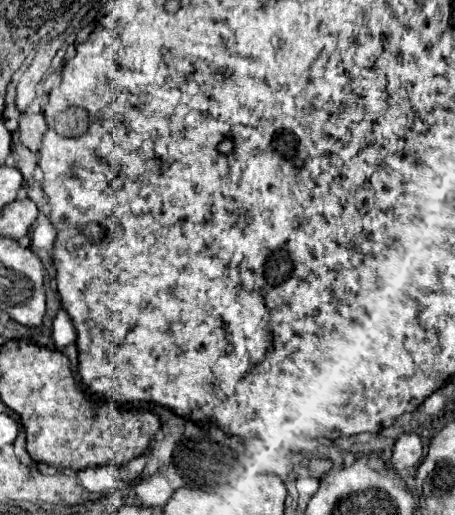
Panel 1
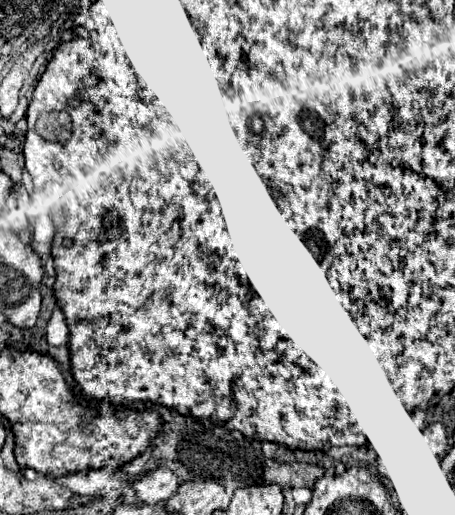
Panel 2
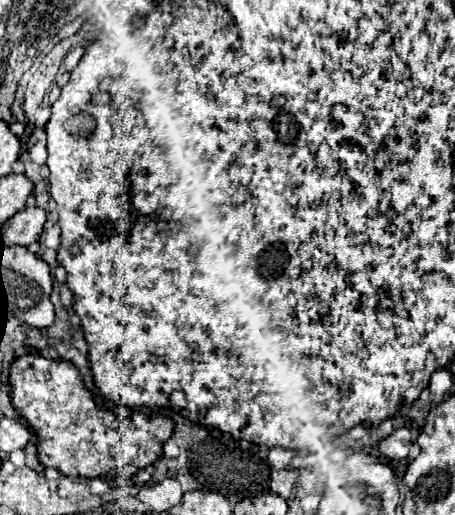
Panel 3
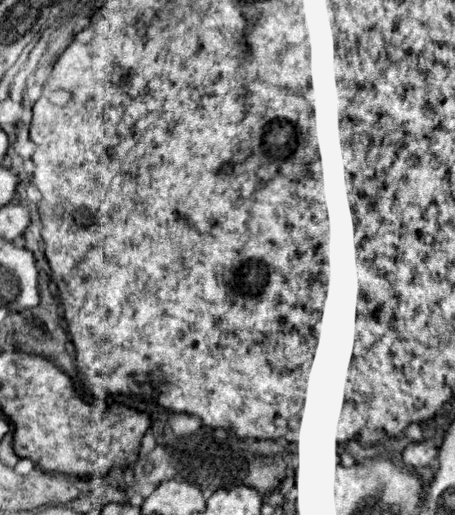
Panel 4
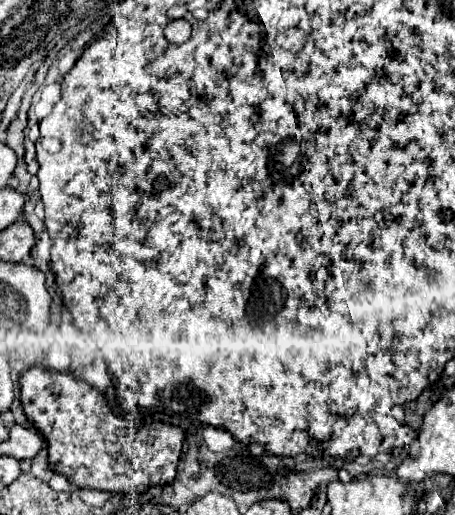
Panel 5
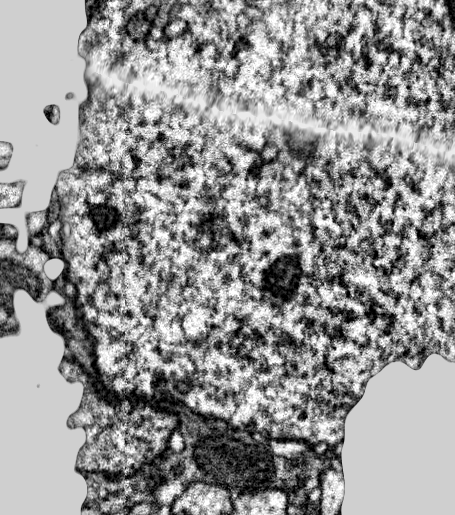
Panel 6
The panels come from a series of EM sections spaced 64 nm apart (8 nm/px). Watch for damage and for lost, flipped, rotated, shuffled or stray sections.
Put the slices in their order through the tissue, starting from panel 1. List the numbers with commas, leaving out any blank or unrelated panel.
1, 2, 3, 6, 4, 5

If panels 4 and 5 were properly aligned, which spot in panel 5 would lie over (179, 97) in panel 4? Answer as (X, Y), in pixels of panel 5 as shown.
(192, 115)

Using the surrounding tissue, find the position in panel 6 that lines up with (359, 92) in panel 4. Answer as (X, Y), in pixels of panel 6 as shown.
(341, 91)

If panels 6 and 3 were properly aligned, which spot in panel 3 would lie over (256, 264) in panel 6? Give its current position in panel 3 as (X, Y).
(239, 255)

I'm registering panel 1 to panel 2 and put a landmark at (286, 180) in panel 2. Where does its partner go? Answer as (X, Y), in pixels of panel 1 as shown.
(253, 202)

